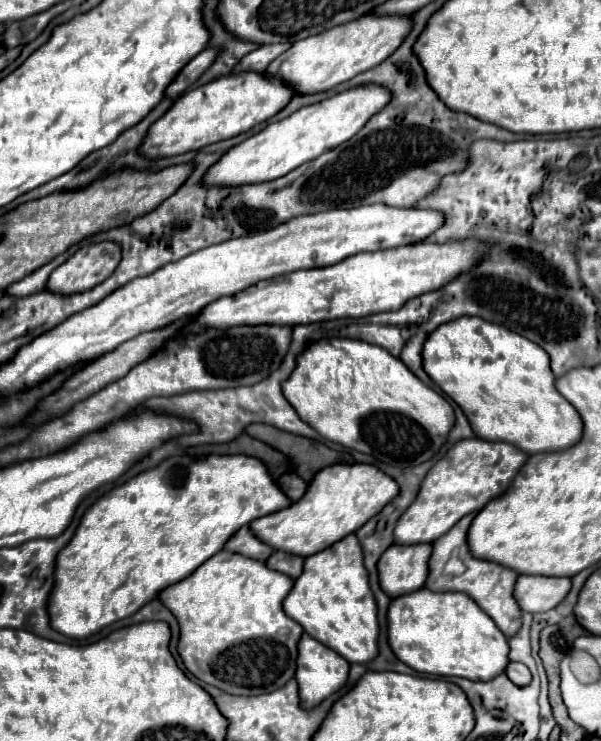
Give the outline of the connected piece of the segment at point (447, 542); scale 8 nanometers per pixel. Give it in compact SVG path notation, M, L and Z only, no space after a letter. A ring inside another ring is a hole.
M465 516L443 538L439 538L439 540L433 542L433 554L431 554L431 560L429 560L429 578L427 578L427 586L425 588L433 590L433 592L463 592L463 594L471 596L477 602L477 606L481 610L485 610L487 616L493 618L493 622L497 624L497 628L507 638L513 638L521 630L521 614L523 614L519 610L519 604L515 602L515 596L513 596L515 578L519 574L515 570L511 570L511 568L505 568L505 566L499 566L495 562L479 560L479 558L473 558L471 556L469 546L467 546L467 532L469 532L469 526L471 526L473 518L475 516ZM453 550L459 550L459 558L467 566L467 570L461 576L445 576L443 574L443 566L451 558L451 552Z

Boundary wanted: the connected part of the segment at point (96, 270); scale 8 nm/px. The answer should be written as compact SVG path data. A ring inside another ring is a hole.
M99 242L79 248L65 264L49 276L47 290L73 294L85 292L113 274L121 262L121 246L115 242Z

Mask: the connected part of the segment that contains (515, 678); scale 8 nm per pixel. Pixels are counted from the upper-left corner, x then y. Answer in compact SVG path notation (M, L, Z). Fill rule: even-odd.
M511 662L511 664L507 666L505 674L507 674L509 680L515 682L517 686L527 686L527 684L531 682L531 672L529 672L529 668L527 668L525 664L521 664L521 662Z

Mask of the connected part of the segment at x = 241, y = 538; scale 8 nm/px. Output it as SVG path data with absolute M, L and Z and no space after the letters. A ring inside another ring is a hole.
M243 526L243 528L227 542L225 548L231 550L231 552L249 556L249 558L253 558L253 560L261 560L261 562L267 562L267 558L273 554L273 548L269 548L269 546L263 544L259 538L255 538L255 534L251 532L249 526Z

